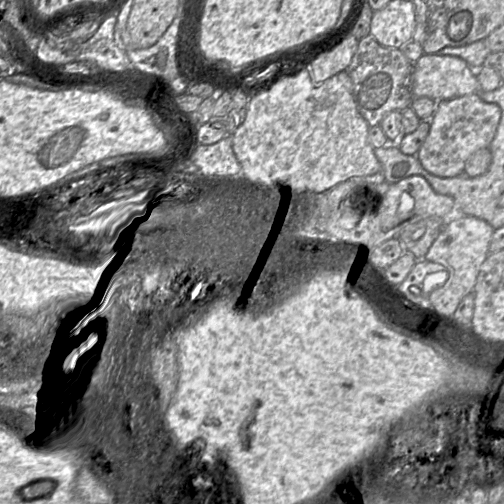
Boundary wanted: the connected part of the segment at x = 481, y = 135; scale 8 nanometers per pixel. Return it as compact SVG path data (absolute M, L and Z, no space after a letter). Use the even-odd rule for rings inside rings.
M473 93L446 101L437 101L436 111L430 119L429 133L417 152L417 159L430 174L451 178L464 174L468 158L479 149L489 148L501 118L501 109L487 103Z

